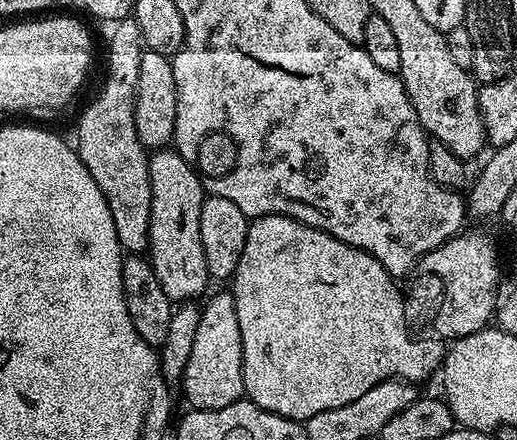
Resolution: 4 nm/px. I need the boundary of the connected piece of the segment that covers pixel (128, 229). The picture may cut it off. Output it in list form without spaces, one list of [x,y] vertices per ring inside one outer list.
[[[134,16],[123,17],[114,22],[111,38],[107,41],[107,78],[95,97],[83,109],[79,117],[79,145],[77,152],[85,171],[93,175],[93,183],[101,187],[105,203],[109,203],[109,215],[113,215],[113,227],[117,227],[117,239],[124,254],[143,255],[148,252],[149,211],[151,210],[151,184],[149,183],[149,153],[144,149],[135,126],[135,92],[137,75],[141,75],[141,59],[145,52],[141,39],[141,27],[137,27]]]

